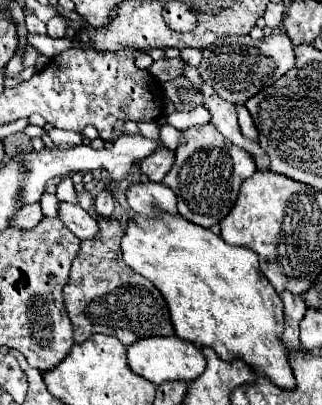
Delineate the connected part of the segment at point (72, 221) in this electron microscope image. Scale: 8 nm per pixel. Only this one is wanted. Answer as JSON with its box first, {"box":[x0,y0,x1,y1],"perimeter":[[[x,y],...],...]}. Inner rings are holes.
{"box":[58,202,98,240],"perimeter":[[[60,202],[58,204],[58,216],[60,220],[66,224],[66,228],[76,234],[80,240],[86,238],[94,238],[94,234],[98,234],[98,222],[96,218],[92,218],[86,210],[82,210],[78,204],[70,204],[70,202]]]}

